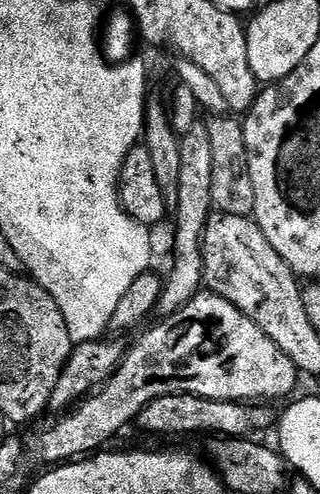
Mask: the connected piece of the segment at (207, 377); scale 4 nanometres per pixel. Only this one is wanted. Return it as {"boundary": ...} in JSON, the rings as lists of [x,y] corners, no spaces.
{"boundary":[[[201,292],[189,300],[178,312],[167,315],[153,330],[148,330],[125,353],[120,367],[112,373],[110,381],[87,398],[76,403],[67,412],[61,413],[53,426],[45,428],[28,442],[28,450],[36,462],[52,462],[48,464],[67,464],[73,460],[83,459],[97,453],[112,434],[119,432],[139,419],[142,408],[150,404],[150,400],[158,400],[158,396],[171,394],[189,394],[202,396],[215,402],[239,402],[241,404],[268,404],[271,398],[284,398],[296,386],[298,371],[296,365],[230,300],[211,292]]]}

